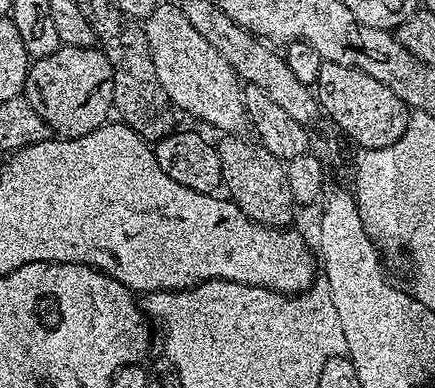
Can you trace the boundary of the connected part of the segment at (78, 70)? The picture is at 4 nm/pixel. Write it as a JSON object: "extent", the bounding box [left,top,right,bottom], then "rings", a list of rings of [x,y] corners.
{"extent":[24,44,116,139],"rings":[[[61,44],[52,55],[35,60],[26,76],[24,96],[28,103],[48,123],[51,134],[62,139],[83,137],[96,131],[101,125],[107,124],[110,108],[116,104],[114,96],[114,76],[112,75],[112,60],[101,48],[68,47]]]}

